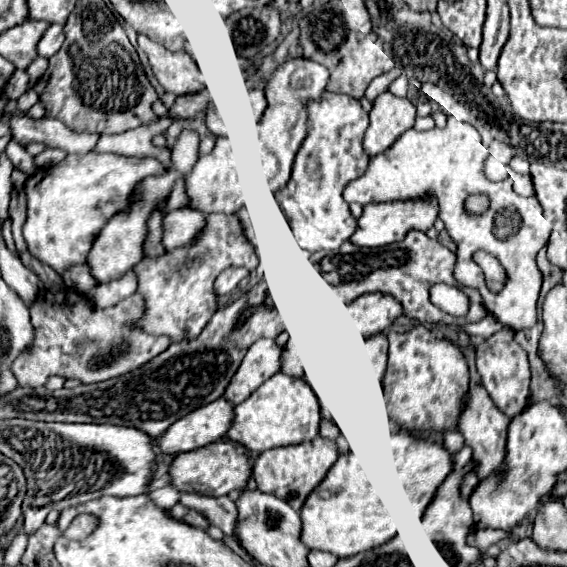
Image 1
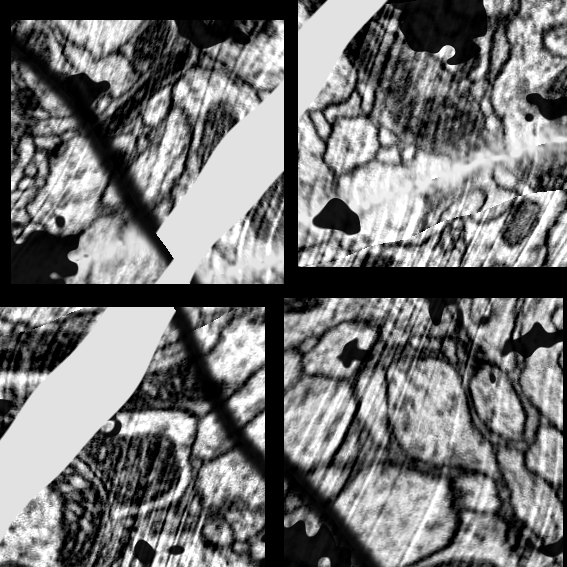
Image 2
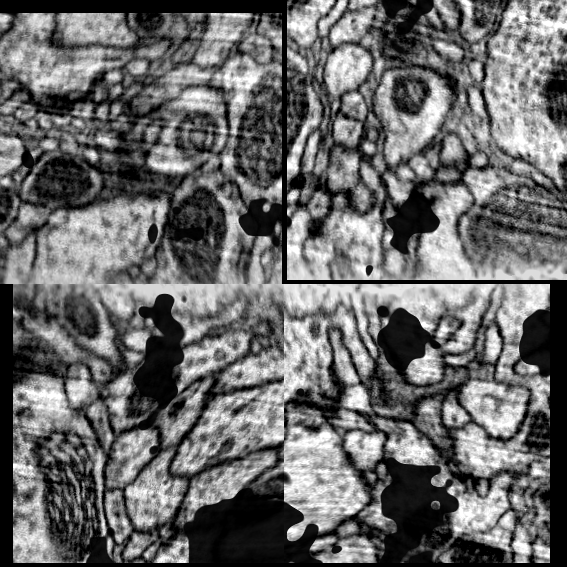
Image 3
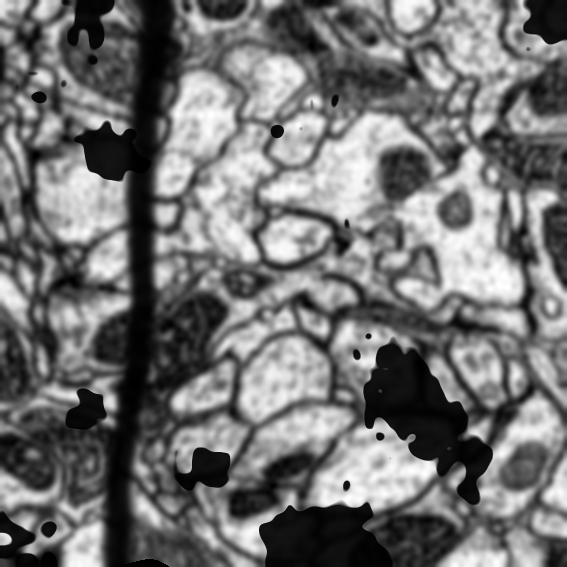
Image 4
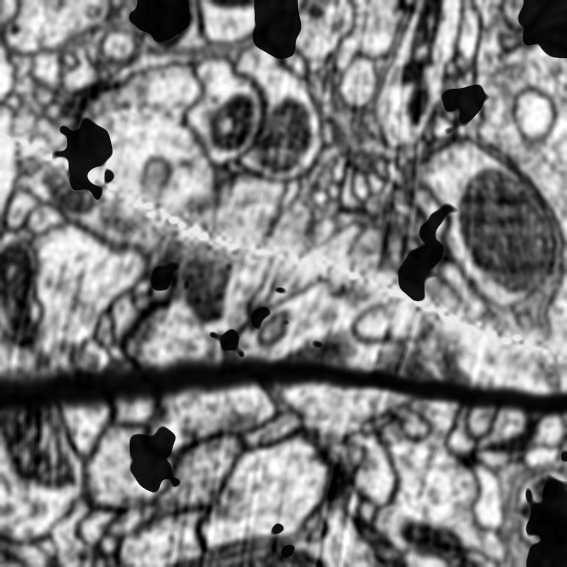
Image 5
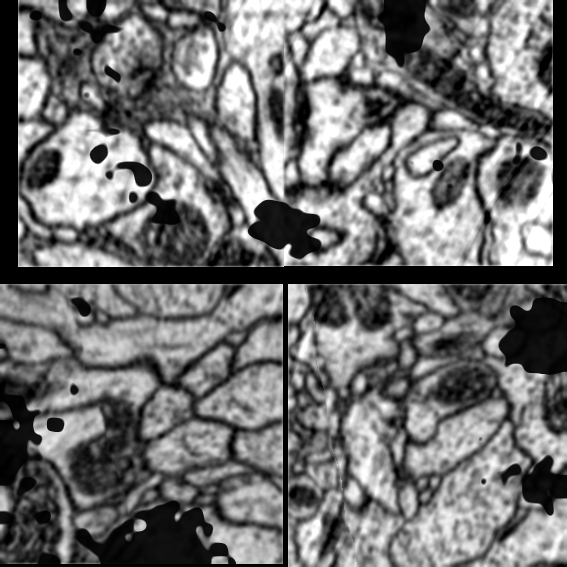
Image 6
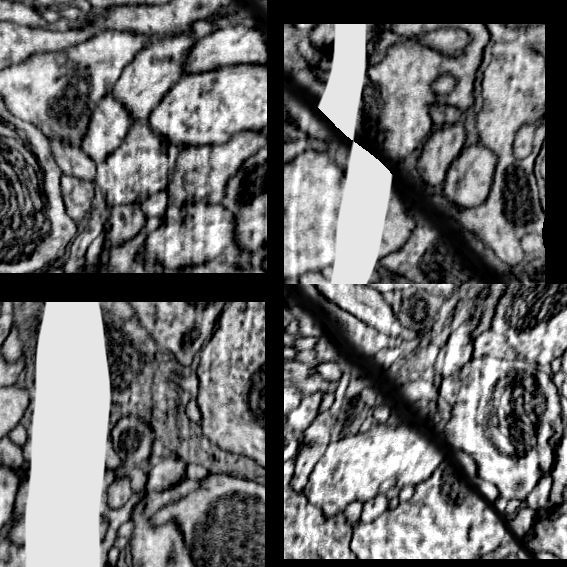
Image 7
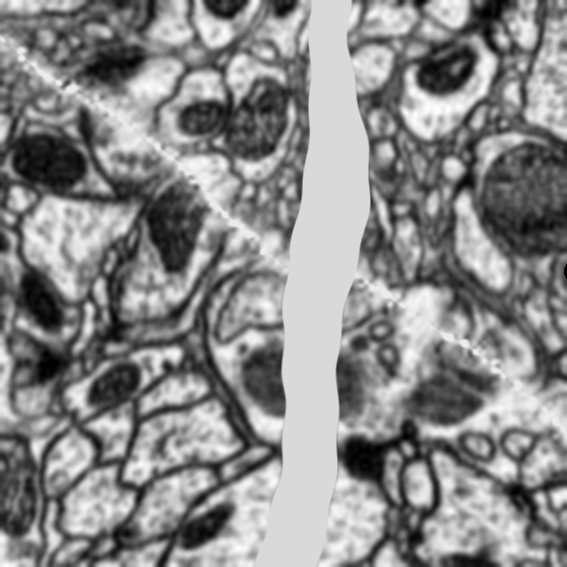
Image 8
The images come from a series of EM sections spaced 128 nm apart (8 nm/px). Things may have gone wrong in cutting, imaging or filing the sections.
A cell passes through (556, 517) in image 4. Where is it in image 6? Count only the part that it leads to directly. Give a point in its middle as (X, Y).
(518, 181)

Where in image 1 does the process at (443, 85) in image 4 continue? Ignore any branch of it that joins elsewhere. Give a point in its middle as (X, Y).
(466, 20)

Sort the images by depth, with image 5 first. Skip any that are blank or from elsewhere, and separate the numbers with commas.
5, 8, 3, 7, 6, 2, 1, 4

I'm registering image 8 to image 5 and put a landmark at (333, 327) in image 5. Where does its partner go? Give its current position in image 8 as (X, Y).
(360, 325)

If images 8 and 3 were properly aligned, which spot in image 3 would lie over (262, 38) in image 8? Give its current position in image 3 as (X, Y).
(269, 31)

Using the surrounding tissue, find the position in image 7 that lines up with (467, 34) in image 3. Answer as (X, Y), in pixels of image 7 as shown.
(185, 347)

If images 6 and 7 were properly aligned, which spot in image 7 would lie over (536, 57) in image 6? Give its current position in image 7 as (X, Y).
(240, 388)

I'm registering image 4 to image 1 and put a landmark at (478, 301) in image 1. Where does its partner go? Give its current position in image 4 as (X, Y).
(435, 292)

